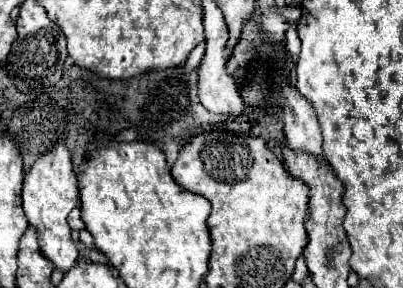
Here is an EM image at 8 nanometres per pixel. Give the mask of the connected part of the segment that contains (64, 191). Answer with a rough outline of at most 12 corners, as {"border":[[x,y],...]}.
{"border":[[65,144],[23,182],[23,210],[39,250],[67,272],[79,252],[67,214],[79,204]]}

